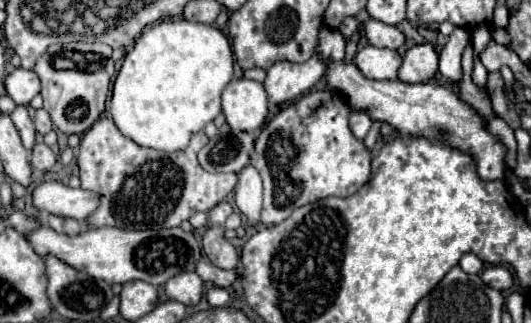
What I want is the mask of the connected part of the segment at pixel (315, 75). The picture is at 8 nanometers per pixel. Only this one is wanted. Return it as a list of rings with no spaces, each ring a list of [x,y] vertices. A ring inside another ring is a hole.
[[[315,53],[305,63],[289,63],[289,61],[273,63],[273,67],[267,69],[267,79],[263,81],[269,101],[283,103],[303,95],[325,75],[327,65],[329,61],[321,53]]]

